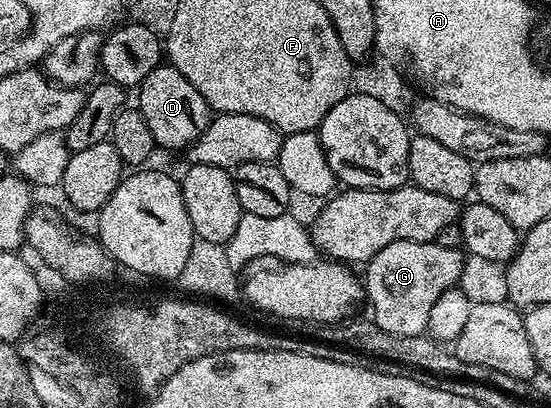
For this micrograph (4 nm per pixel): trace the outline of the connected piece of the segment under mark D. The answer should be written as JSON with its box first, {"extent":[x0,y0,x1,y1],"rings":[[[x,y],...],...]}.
{"extent":[135,63,211,150],"rings":[[[162,63],[143,79],[143,83],[136,90],[135,108],[141,112],[143,119],[147,119],[147,127],[151,127],[151,135],[158,146],[165,149],[188,150],[194,141],[207,131],[211,120],[211,110],[208,103],[179,75],[179,71],[174,65]]]}

